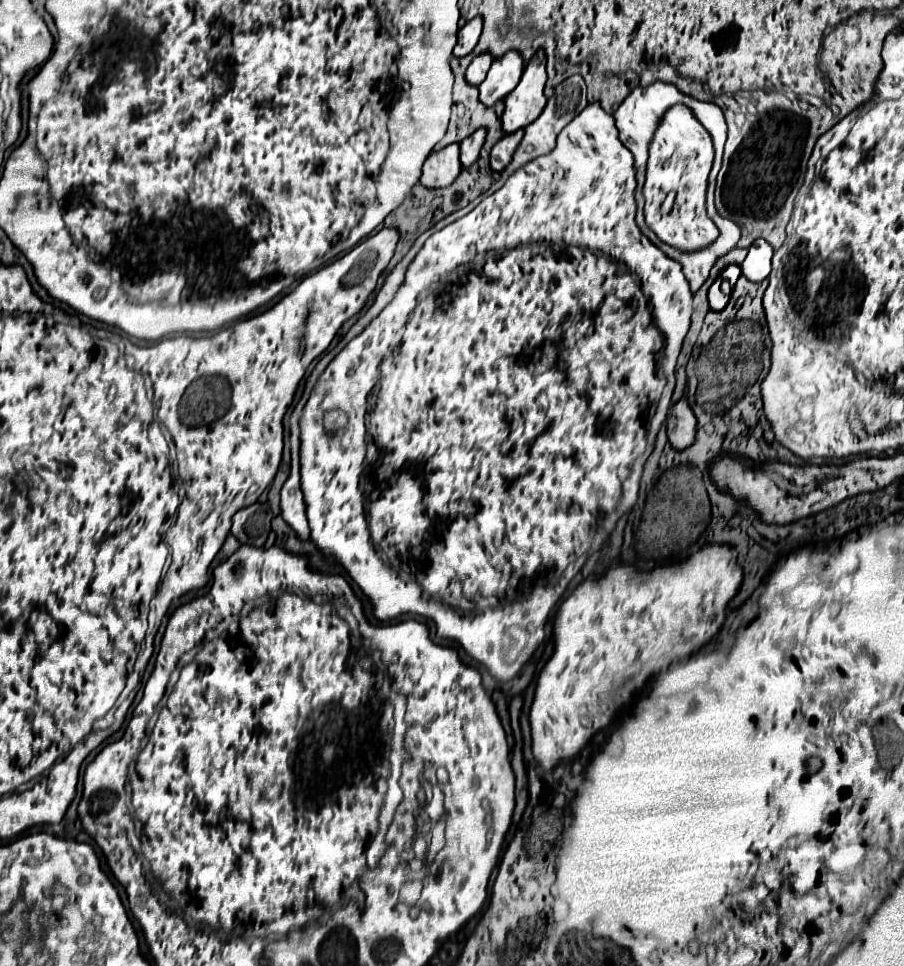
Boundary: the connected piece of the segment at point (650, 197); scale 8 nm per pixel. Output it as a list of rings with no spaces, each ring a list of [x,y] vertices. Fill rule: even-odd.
[[[683,104],[669,108],[649,146],[647,182],[643,188],[645,222],[665,244],[681,252],[703,250],[719,238],[719,228],[713,224],[713,220],[707,216],[705,210],[705,190],[711,164],[713,164],[713,142],[709,132]],[[671,190],[675,190],[675,204],[671,212],[663,216],[661,204]]]

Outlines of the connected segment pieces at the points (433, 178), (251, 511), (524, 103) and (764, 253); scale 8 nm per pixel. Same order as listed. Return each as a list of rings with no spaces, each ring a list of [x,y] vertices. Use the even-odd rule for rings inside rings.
[[[451,144],[439,152],[431,152],[423,166],[423,176],[421,184],[427,190],[437,190],[437,188],[447,188],[455,178],[459,176],[461,166],[459,166],[459,144]]]
[[[251,504],[233,516],[233,528],[231,534],[241,544],[251,544],[261,548],[271,532],[271,510],[267,504]]]
[[[539,52],[523,70],[521,82],[517,88],[505,98],[505,112],[501,116],[501,128],[505,134],[513,134],[539,118],[545,108],[545,88],[547,72],[545,72],[545,54]]]
[[[761,238],[755,240],[755,244],[749,248],[745,262],[741,264],[743,276],[751,282],[763,282],[771,272],[771,256],[773,256],[773,248]]]

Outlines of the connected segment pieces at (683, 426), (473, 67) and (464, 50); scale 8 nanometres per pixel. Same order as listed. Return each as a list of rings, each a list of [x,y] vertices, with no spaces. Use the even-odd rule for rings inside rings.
[[[683,398],[671,408],[667,420],[669,442],[675,450],[687,450],[695,442],[695,432],[697,432],[697,418],[693,410],[687,406],[687,398]]]
[[[489,54],[475,56],[473,62],[469,64],[467,72],[465,72],[465,80],[467,80],[467,84],[471,84],[471,86],[479,86],[479,84],[485,80],[491,62],[493,62],[493,58],[491,58]]]
[[[473,18],[471,22],[467,22],[459,30],[459,42],[453,48],[453,56],[455,58],[463,58],[463,56],[471,54],[473,48],[475,48],[475,44],[477,44],[477,40],[479,40],[479,34],[481,34],[481,20]]]

